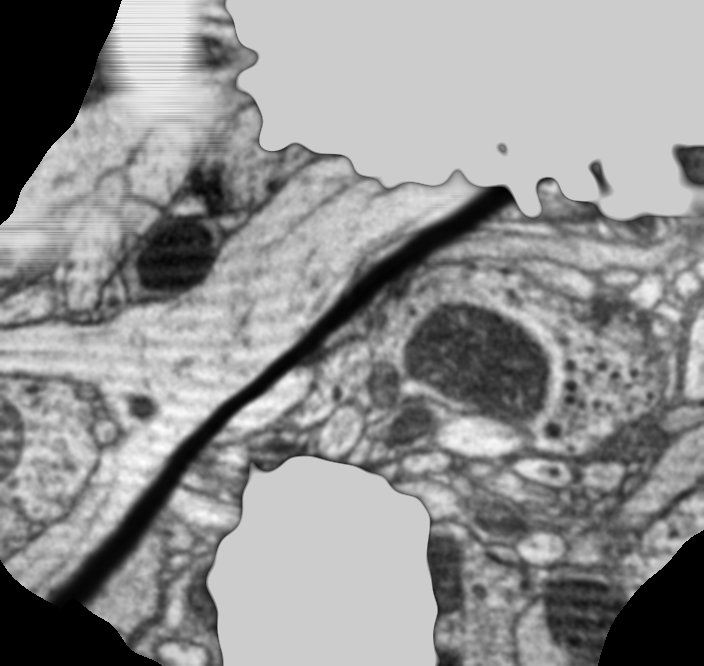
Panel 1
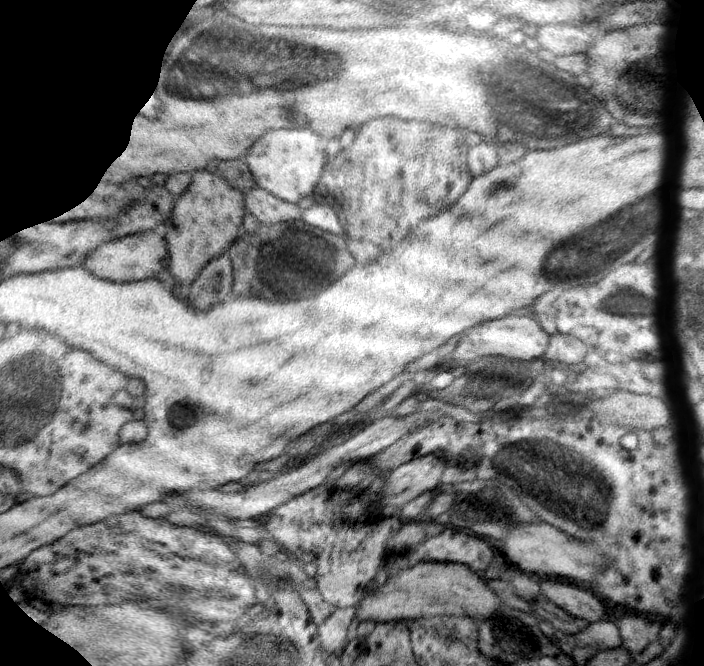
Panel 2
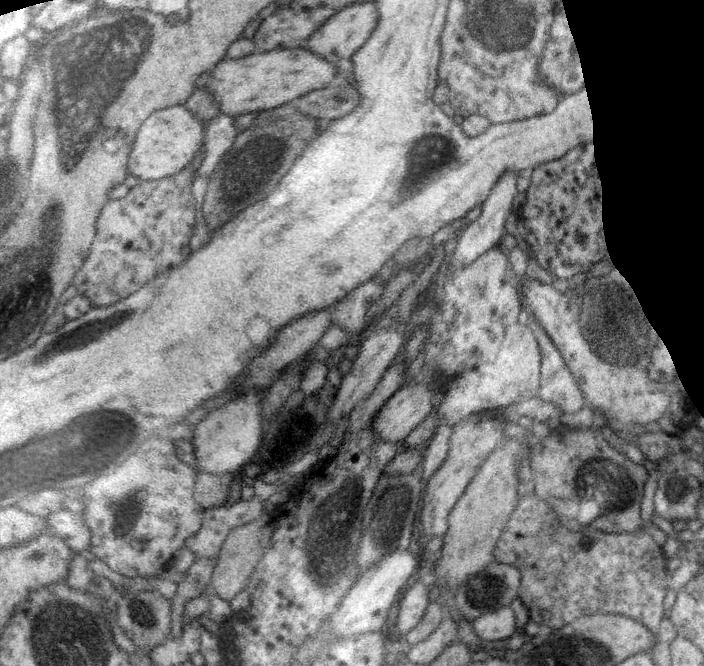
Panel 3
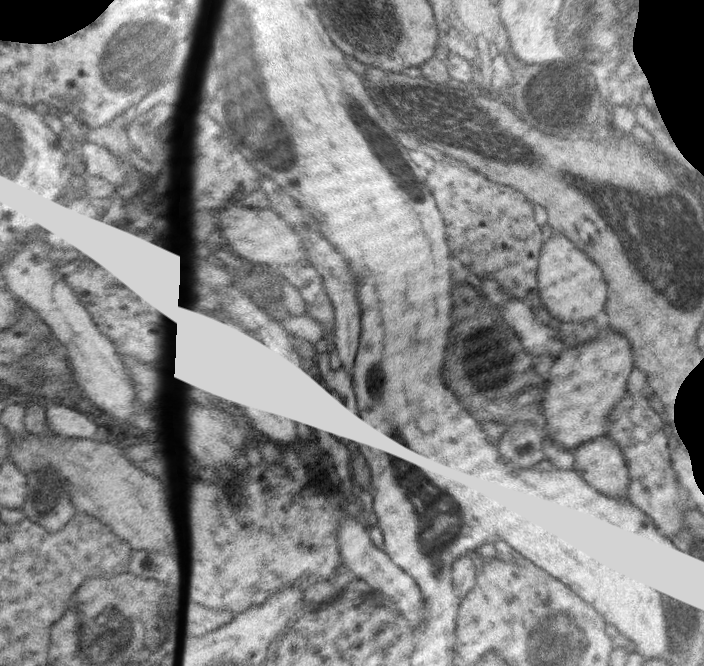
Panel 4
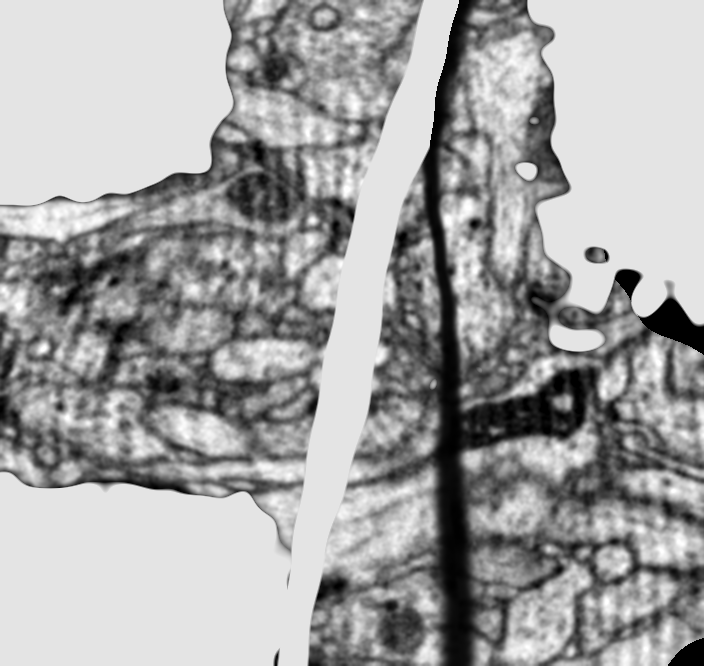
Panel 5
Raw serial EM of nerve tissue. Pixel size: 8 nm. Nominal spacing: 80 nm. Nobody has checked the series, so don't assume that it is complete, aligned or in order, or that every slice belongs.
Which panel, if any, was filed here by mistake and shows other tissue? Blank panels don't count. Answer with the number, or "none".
none

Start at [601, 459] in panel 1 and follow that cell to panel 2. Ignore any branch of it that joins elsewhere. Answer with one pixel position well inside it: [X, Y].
[638, 632]

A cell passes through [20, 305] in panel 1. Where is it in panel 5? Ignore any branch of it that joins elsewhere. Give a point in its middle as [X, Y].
[613, 560]

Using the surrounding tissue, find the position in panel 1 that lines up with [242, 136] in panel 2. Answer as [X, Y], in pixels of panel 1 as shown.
[125, 141]

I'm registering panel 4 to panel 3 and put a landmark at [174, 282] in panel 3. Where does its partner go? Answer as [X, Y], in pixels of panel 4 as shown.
[440, 239]

